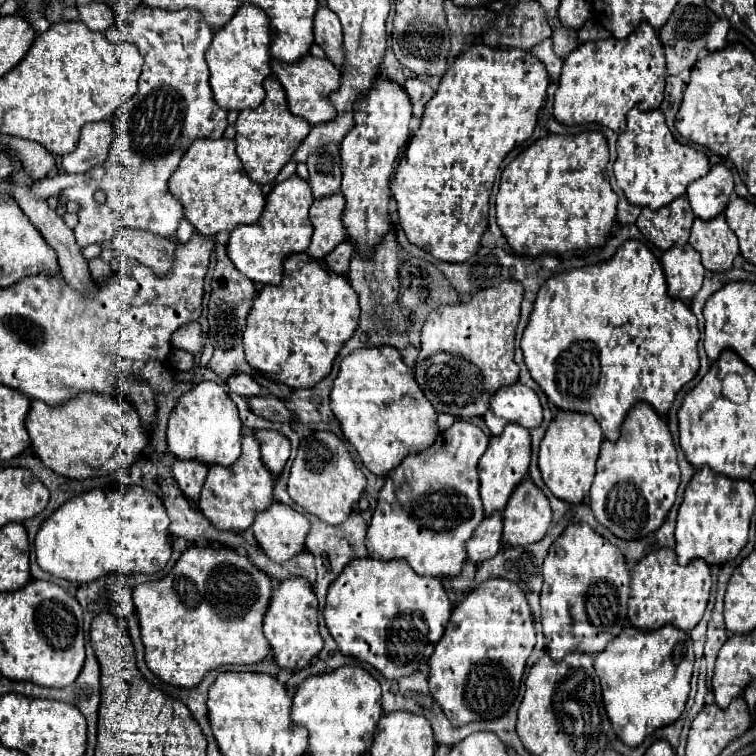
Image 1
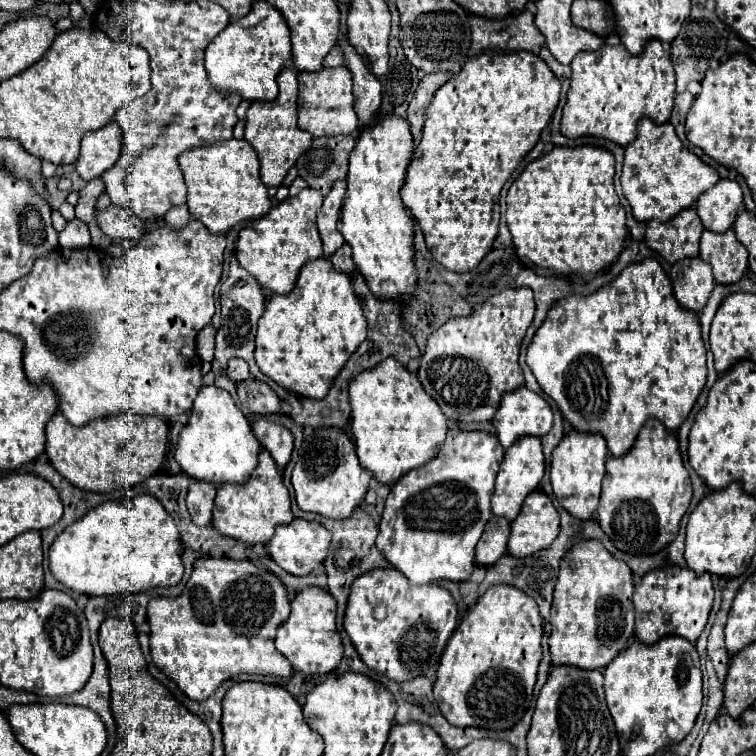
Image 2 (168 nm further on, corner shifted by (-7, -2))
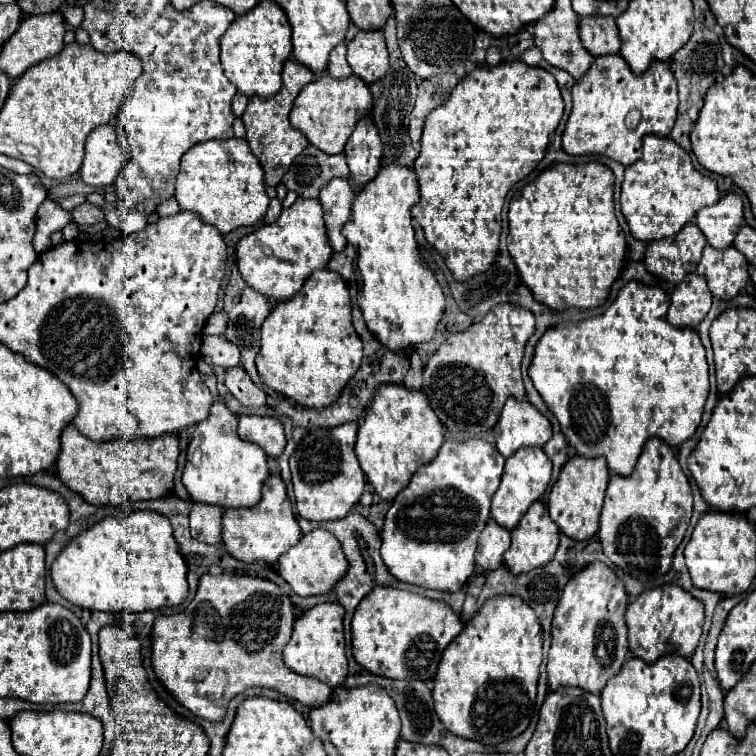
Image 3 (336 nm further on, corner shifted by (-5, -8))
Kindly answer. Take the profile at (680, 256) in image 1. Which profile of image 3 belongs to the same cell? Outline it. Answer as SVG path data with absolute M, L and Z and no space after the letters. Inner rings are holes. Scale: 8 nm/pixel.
M692 272L674 288L670 296L668 322L672 326L698 326L708 314L712 304L712 294L708 290L706 278Z

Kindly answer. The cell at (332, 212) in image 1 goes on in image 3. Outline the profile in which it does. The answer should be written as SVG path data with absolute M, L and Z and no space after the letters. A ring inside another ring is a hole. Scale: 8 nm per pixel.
M334 178L326 188L320 192L320 202L324 208L324 224L326 224L326 236L334 252L340 252L346 246L346 238L342 236L340 228L344 222L350 220L350 202L352 202L354 190L348 180Z

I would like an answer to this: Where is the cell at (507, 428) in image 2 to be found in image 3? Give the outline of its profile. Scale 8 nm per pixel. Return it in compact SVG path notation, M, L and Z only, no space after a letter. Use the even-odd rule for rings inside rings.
M508 398L494 426L494 436L498 452L508 458L518 448L544 446L552 436L552 426L528 400Z

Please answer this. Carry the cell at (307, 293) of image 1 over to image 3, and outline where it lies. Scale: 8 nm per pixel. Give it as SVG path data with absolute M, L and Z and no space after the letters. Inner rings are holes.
M330 270L314 272L304 282L300 292L294 298L280 302L262 324L262 346L256 356L258 374L268 388L284 394L286 398L292 398L302 406L316 410L330 406L340 396L340 390L346 386L352 374L358 370L360 360L362 360L362 340L358 338L350 320L348 288L342 276Z

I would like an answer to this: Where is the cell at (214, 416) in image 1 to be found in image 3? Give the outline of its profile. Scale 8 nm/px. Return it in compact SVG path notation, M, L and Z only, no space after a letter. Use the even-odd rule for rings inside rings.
M212 402L208 418L196 424L188 444L182 482L190 498L222 508L248 508L260 502L260 488L268 474L266 452L260 446L238 438L238 416L234 416L224 402Z

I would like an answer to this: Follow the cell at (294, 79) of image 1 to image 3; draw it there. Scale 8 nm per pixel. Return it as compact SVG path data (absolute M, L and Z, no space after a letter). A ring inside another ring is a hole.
M324 74L300 90L290 112L290 122L316 148L324 150L326 154L340 154L354 130L356 120L362 118L368 110L372 110L372 96L366 82L362 82L358 76L338 80L330 74Z

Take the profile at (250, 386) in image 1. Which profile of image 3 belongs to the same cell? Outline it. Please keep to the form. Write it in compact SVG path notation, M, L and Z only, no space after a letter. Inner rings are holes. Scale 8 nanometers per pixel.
M206 336L202 342L202 356L224 370L234 368L234 366L242 366L238 348L232 342L224 340L222 336Z

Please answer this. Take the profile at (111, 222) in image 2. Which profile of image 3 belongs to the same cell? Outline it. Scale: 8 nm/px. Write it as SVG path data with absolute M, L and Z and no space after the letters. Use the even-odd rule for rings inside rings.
M84 202L72 212L72 218L80 226L96 226L96 224L106 222L106 212L90 202Z

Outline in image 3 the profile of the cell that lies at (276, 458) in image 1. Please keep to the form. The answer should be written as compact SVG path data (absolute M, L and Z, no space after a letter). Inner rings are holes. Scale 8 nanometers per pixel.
M240 416L238 434L242 440L252 440L260 448L264 448L270 458L278 458L286 448L284 426L276 418Z

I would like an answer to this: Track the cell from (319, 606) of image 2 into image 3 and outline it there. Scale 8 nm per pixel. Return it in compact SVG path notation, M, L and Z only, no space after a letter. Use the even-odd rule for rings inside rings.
M322 602L318 606L312 606L310 610L306 610L300 618L296 618L292 638L284 648L286 666L296 674L322 680L332 688L342 686L344 678L348 674L342 620L344 620L344 610L336 602Z

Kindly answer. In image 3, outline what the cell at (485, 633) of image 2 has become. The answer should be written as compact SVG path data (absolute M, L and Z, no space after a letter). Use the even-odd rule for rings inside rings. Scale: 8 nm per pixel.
M494 596L484 602L478 614L458 634L458 638L450 642L438 666L432 698L440 722L452 734L482 744L500 744L520 736L528 728L536 708L538 668L542 662L540 630L542 628L534 610L530 610L530 606L526 606L526 602L522 602L518 596Z

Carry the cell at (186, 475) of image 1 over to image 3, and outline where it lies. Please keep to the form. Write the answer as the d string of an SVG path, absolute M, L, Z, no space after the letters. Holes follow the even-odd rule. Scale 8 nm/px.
M202 502L190 504L190 532L192 538L206 544L220 544L220 506L202 506Z

